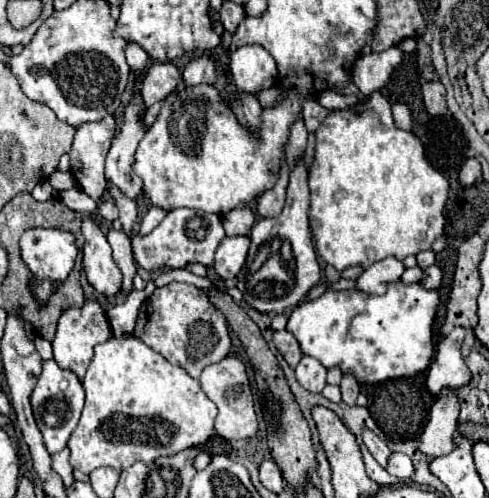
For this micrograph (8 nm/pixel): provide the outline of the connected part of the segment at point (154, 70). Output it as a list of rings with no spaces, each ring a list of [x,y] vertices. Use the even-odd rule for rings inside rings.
[[[152,62],[142,80],[142,98],[146,106],[152,106],[156,100],[166,98],[178,84],[180,72],[172,62]]]

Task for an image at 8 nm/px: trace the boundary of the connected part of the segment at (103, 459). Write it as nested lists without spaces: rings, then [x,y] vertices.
[[[110,338],[94,348],[94,360],[82,380],[86,390],[86,406],[80,416],[76,430],[70,436],[70,464],[74,470],[90,474],[96,468],[110,466],[118,472],[126,470],[134,462],[154,462],[160,456],[174,454],[188,446],[202,446],[210,436],[216,434],[214,418],[216,406],[200,388],[200,380],[192,378],[180,366],[170,364],[140,338]]]

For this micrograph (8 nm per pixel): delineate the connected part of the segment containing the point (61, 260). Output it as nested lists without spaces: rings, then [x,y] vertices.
[[[34,228],[28,230],[22,240],[20,240],[20,252],[24,262],[28,264],[28,268],[34,274],[34,288],[32,292],[40,298],[46,300],[52,290],[70,274],[74,260],[76,260],[76,244],[74,244],[74,236],[62,230],[46,230],[46,228]]]

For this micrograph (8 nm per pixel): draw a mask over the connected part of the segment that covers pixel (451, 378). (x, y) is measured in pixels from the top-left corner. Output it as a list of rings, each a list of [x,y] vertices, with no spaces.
[[[448,334],[436,348],[436,356],[428,368],[426,386],[428,390],[438,396],[444,388],[460,388],[470,382],[472,372],[468,370],[462,358],[462,342],[464,334]]]

